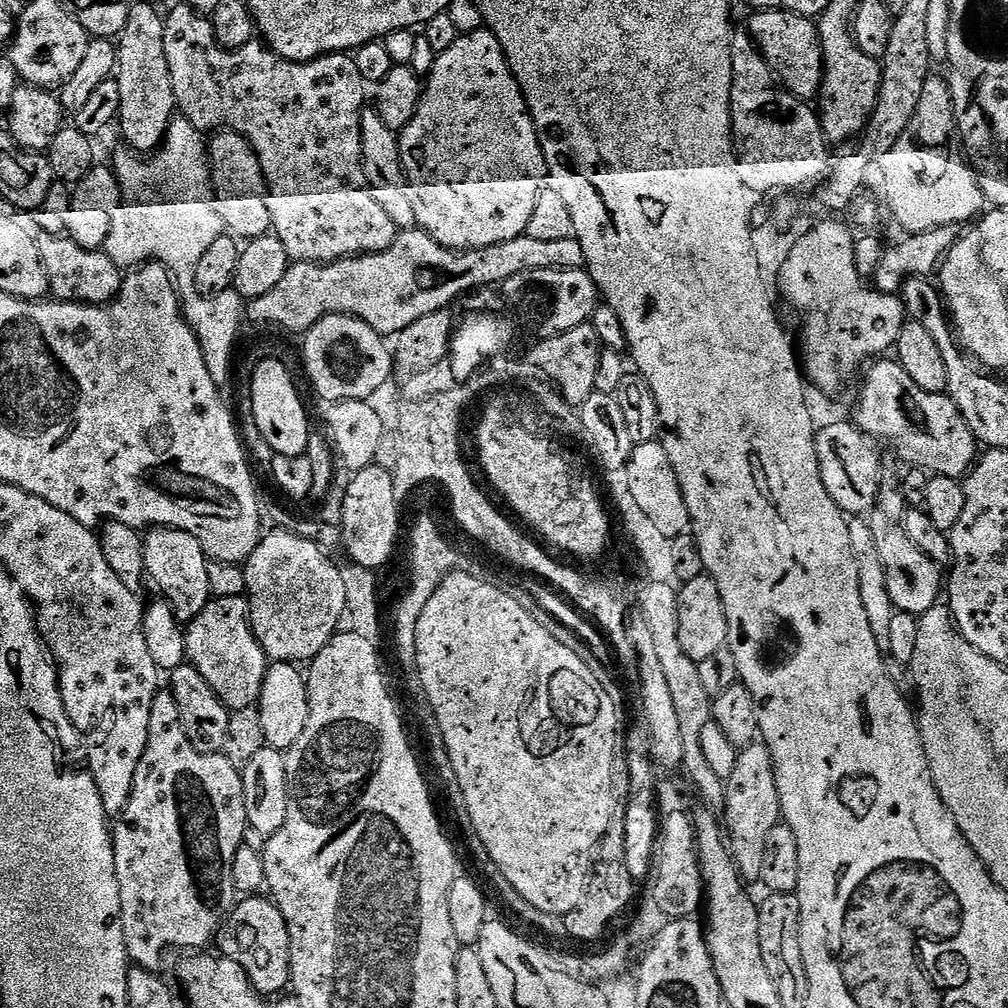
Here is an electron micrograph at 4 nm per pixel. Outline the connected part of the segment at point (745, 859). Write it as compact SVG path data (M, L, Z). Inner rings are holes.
M762 742L739 749L738 766L726 781L722 820L726 825L726 843L745 881L759 881L762 874L762 858L766 854L766 838L770 830L781 823L780 795L776 785L776 771L770 758L770 750Z

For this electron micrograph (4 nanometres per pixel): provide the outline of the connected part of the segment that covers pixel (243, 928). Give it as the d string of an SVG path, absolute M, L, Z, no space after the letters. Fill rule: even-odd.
M252 894L240 905L237 903L225 919L218 937L219 951L228 959L244 967L245 974L252 979L252 985L266 997L276 998L283 988L289 987L292 979L292 959L290 958L290 938L288 923L271 899L260 894Z

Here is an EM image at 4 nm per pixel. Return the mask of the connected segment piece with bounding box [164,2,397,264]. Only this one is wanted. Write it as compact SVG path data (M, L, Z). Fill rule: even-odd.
M187 2L180 5L167 14L164 21L165 28L165 54L169 62L170 80L173 83L173 98L176 99L175 107L179 115L191 122L201 134L215 133L217 130L235 132L247 140L252 151L259 160L260 171L263 172L267 183L267 191L270 193L272 207L272 227L274 235L280 239L282 246L286 246L286 254L289 261L303 262L305 264L334 264L338 260L350 260L358 256L371 256L374 252L387 252L391 247L394 233L397 231L394 222L390 220L390 214L382 208L382 202L368 186L368 175L364 173L362 163L362 126L360 116L364 113L366 101L364 101L364 88L366 82L358 70L355 59L348 54L325 54L316 57L315 60L287 60L279 56L275 50L264 42L253 42L241 48L221 48L216 42L216 35L212 29L212 21L209 17L195 12Z

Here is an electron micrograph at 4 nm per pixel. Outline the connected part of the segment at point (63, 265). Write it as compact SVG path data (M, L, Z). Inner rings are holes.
M41 235L39 242L40 256L44 259L44 269L48 275L48 286L57 301L68 302L75 297L81 304L103 306L119 297L125 273L111 260L107 251L78 246L78 242L71 238Z

